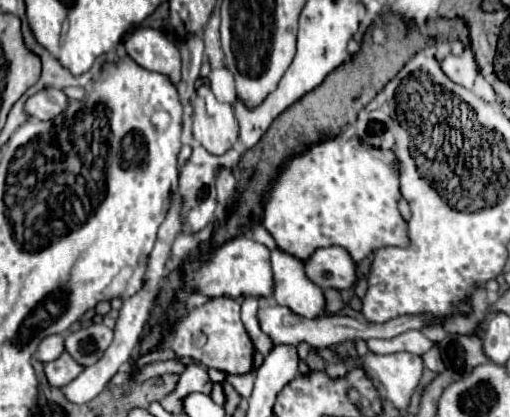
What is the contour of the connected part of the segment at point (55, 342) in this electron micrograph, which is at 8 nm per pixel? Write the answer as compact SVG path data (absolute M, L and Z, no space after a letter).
M49 335L39 343L35 355L41 363L49 363L49 361L55 361L63 351L65 351L63 335Z

